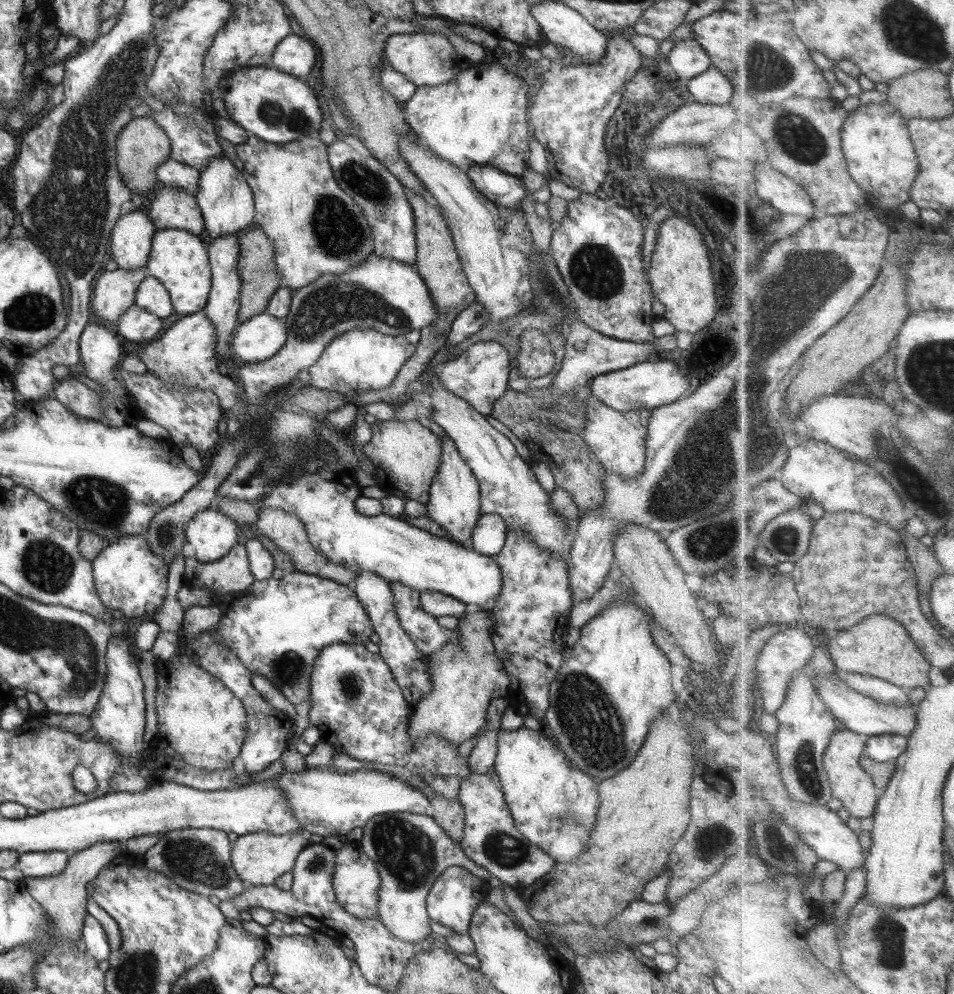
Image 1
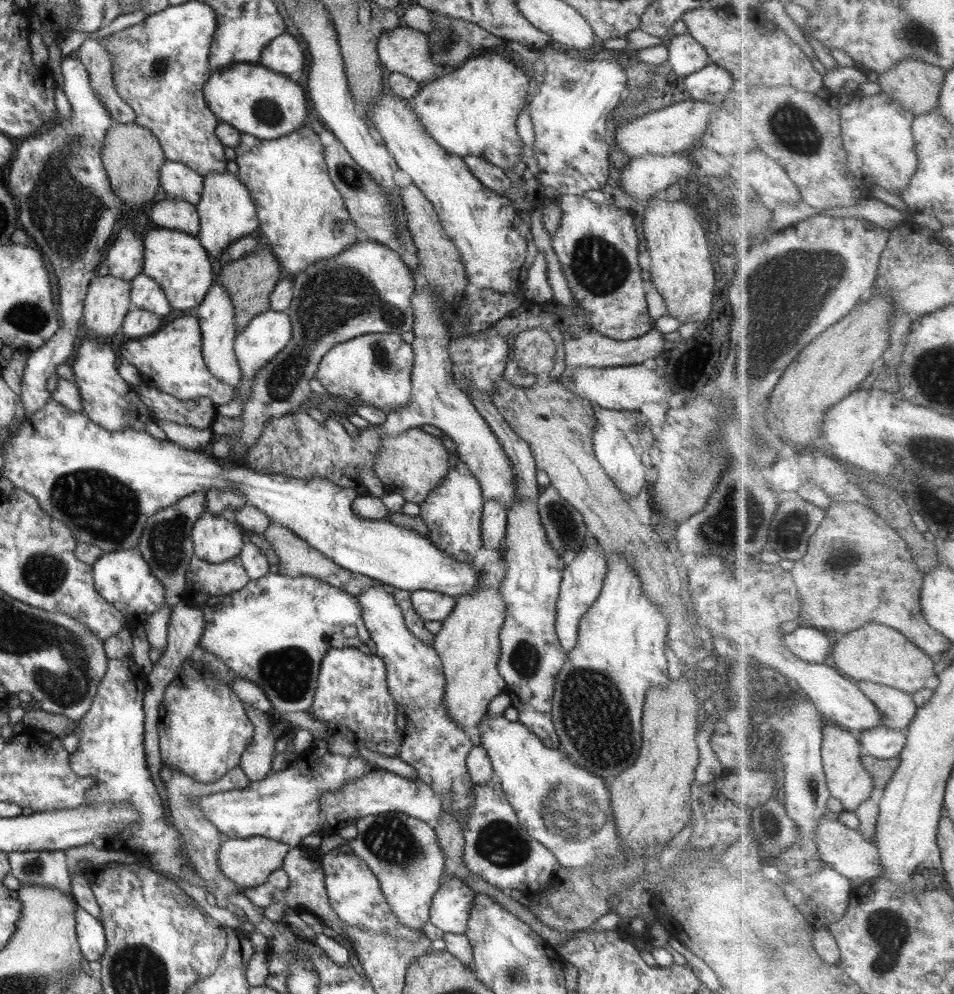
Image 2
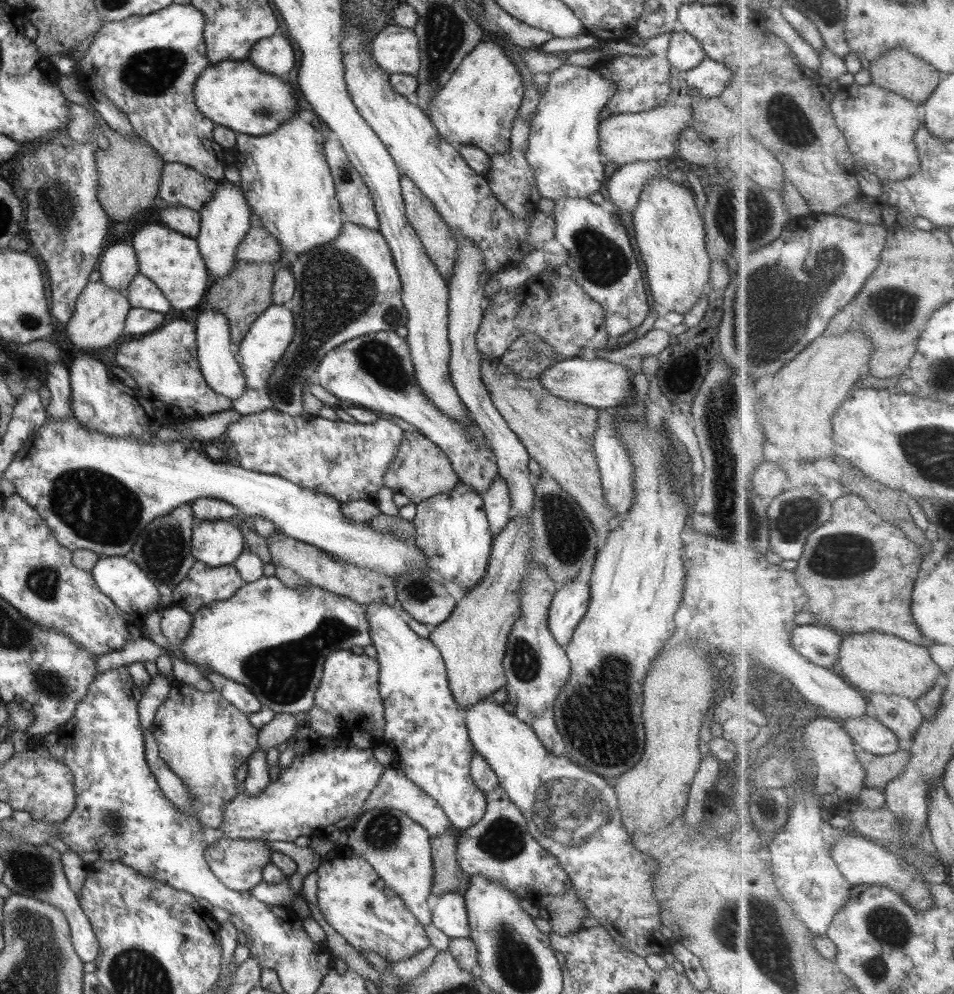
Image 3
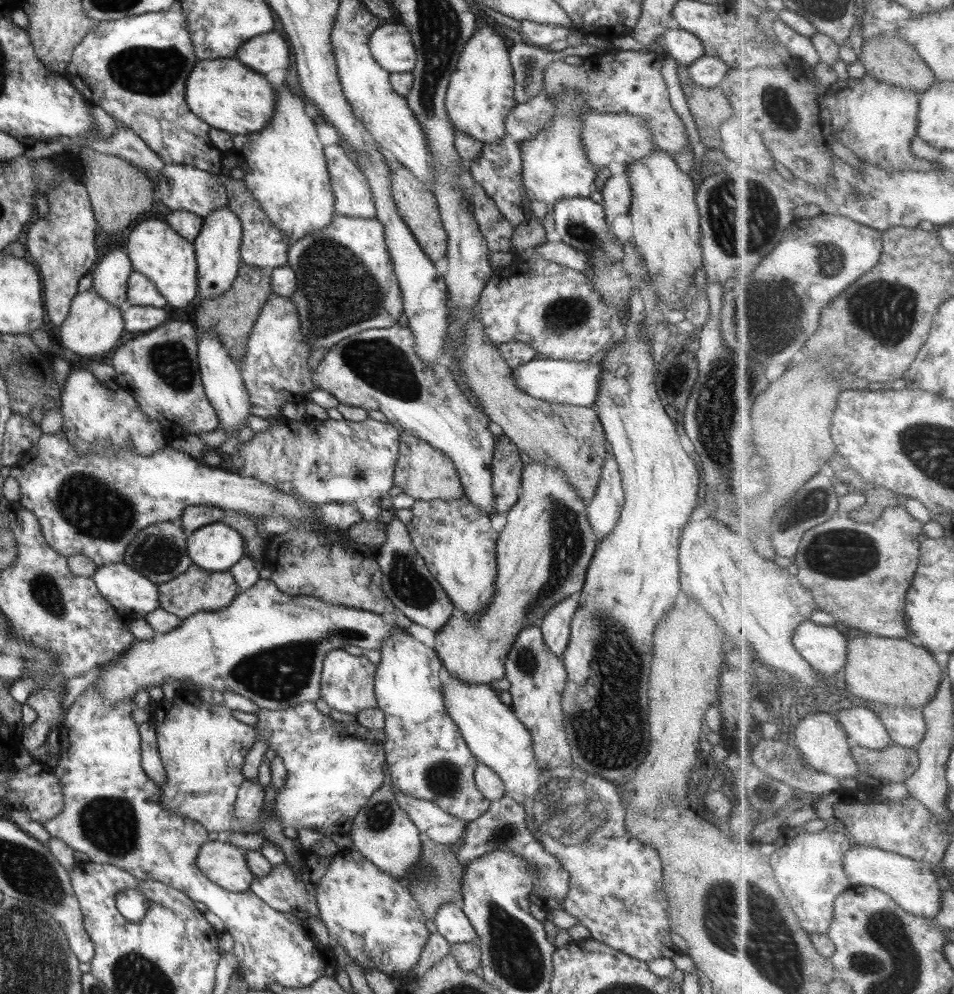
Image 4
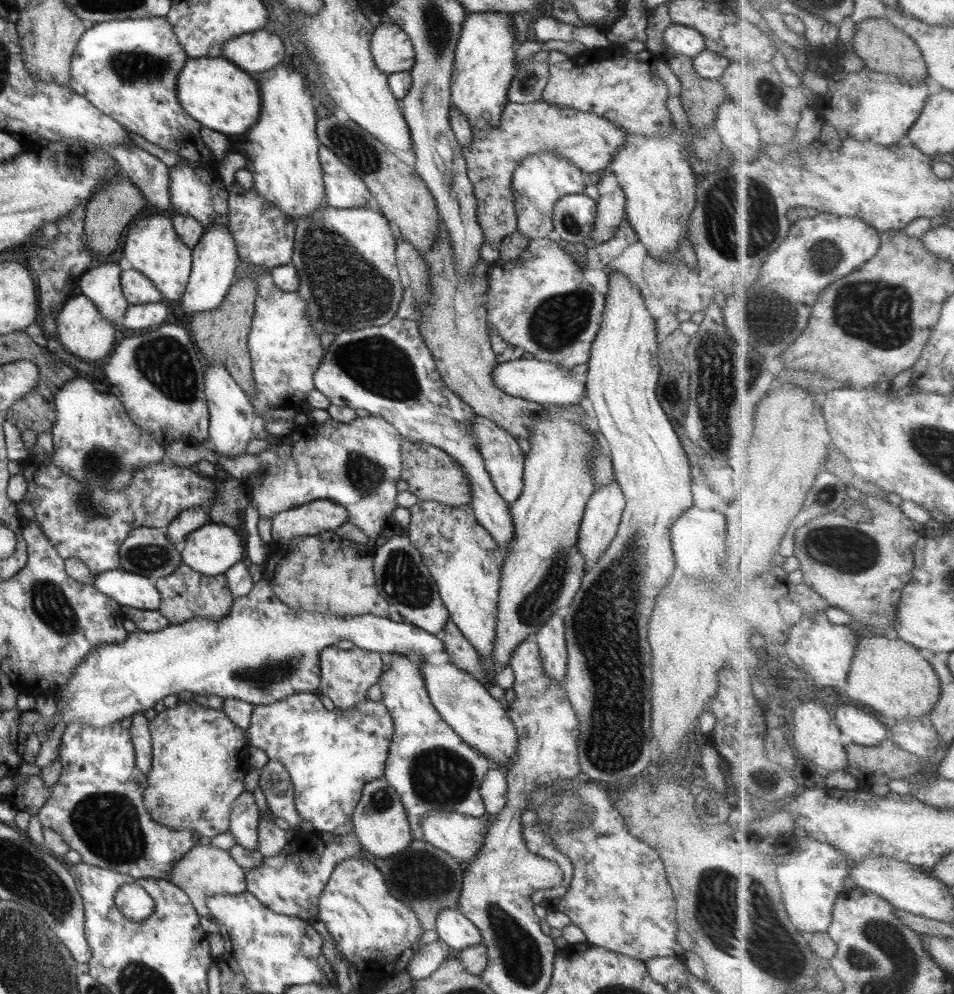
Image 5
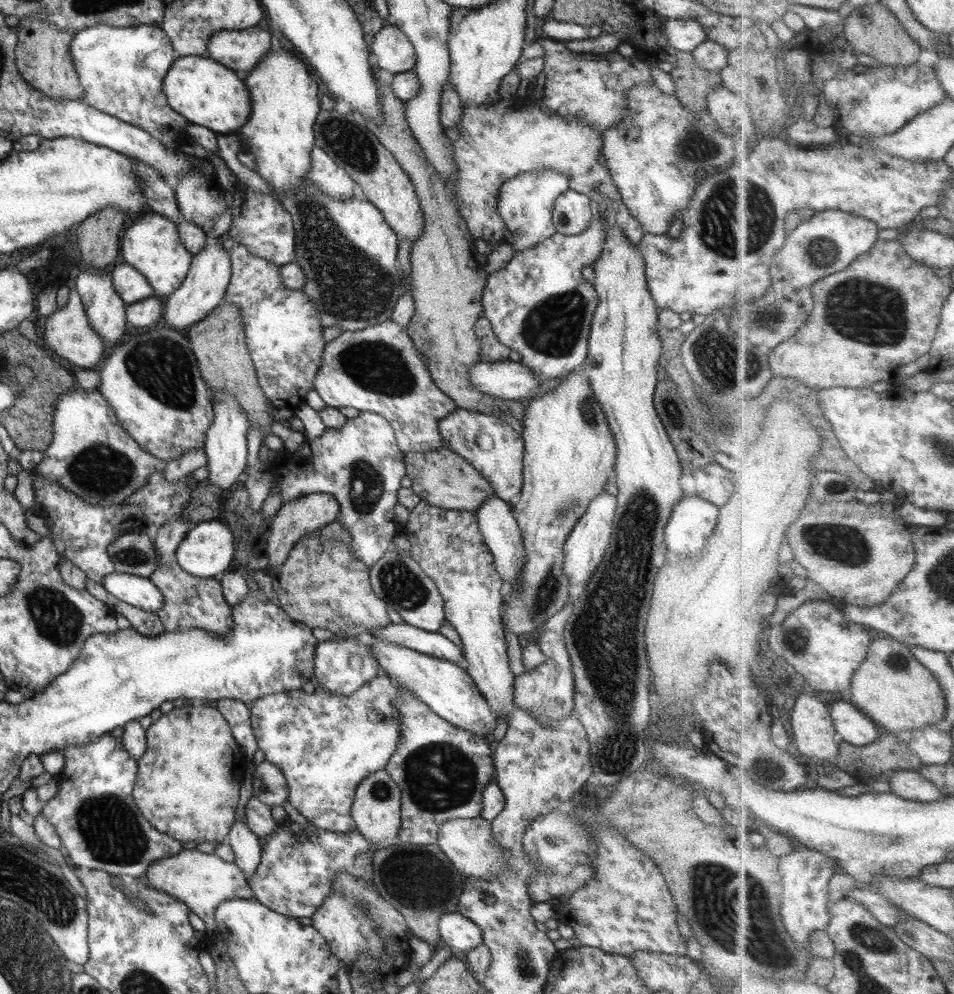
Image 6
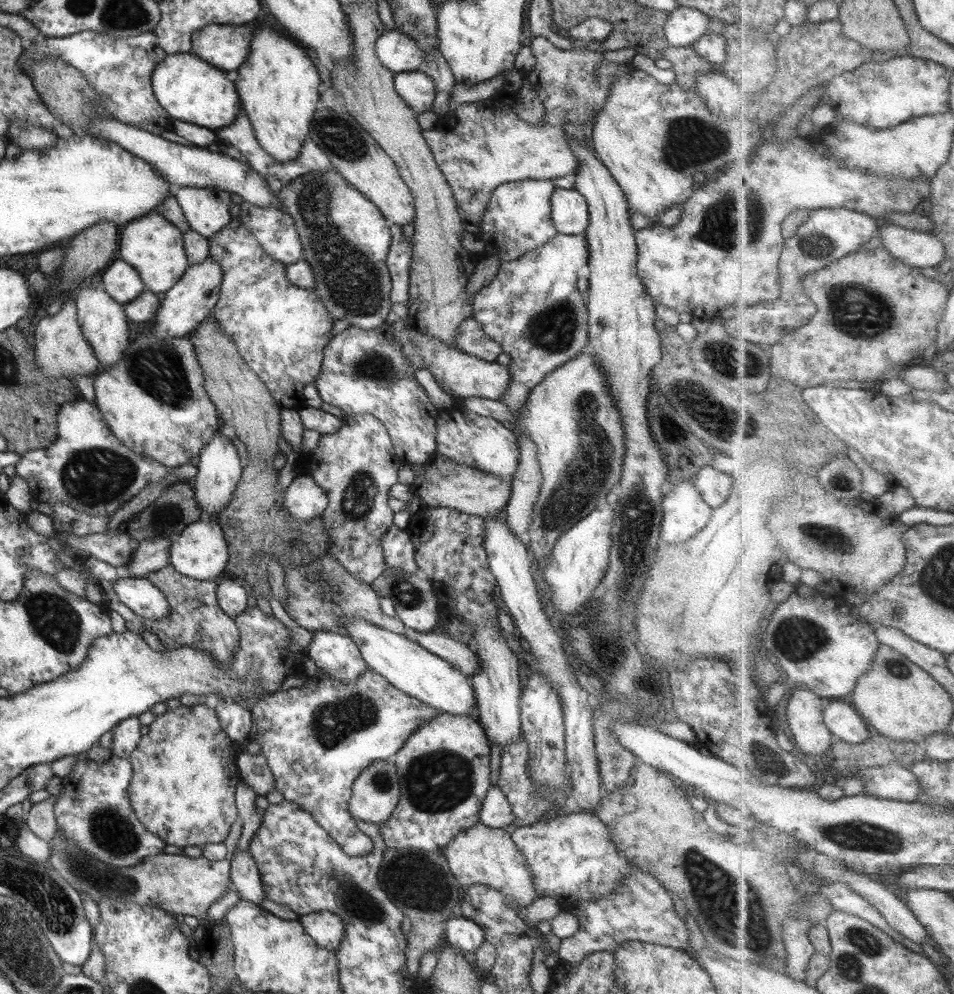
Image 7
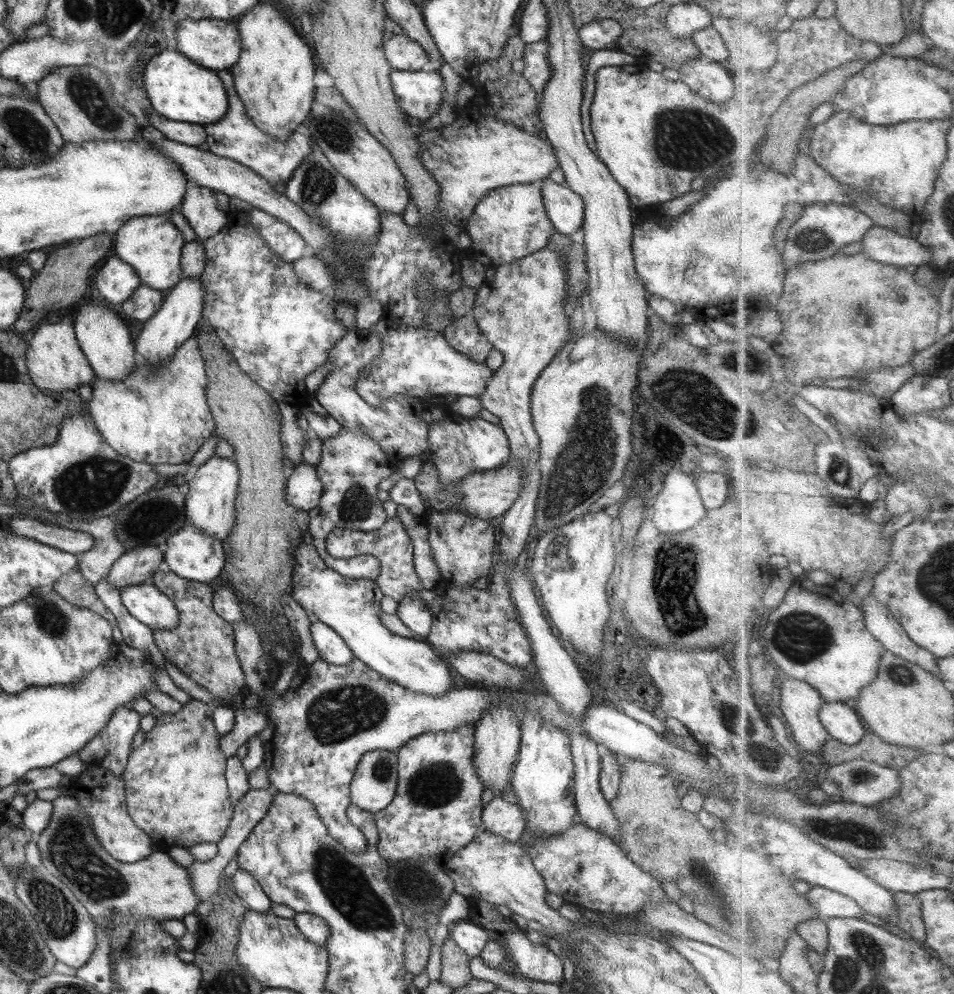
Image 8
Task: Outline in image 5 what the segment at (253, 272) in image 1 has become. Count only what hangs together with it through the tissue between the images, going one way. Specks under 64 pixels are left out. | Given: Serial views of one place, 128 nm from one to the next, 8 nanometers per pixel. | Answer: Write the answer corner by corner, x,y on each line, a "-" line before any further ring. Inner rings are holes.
244,275
233,283
220,306
192,315
189,318
187,329
203,362
205,364
218,362
226,366
228,373
234,377
234,381
242,387
250,400
256,391
254,378
252,378
250,352
247,346
254,316
254,298
256,298
256,277

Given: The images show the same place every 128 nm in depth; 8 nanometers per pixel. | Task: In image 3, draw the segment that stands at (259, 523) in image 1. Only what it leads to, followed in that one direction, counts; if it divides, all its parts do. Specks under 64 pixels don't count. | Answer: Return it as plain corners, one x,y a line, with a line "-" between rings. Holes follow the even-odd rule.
278,530
265,539
271,554
270,562
276,568
275,575
287,587
294,588
300,585
320,587
335,595
348,597
365,607
370,603
384,603
390,606
397,603
394,579
386,574
380,574
376,570
365,570
350,562
344,562
328,554
326,550
320,550
316,546
290,538

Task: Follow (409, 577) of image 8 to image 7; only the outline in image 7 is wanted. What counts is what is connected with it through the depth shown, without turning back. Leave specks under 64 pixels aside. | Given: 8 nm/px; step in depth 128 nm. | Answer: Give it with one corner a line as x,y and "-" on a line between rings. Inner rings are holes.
396,525
390,526
382,536
380,547
384,551
386,566
404,569
410,573
419,572
415,561
415,546
406,529
400,529

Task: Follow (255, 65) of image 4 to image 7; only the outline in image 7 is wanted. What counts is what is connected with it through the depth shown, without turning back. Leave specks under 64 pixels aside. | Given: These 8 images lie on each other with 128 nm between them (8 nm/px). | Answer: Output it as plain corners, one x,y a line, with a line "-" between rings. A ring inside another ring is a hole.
208,24
196,30
188,44
192,45
194,55
225,71
244,67
250,52
250,38
254,34
254,24
222,25

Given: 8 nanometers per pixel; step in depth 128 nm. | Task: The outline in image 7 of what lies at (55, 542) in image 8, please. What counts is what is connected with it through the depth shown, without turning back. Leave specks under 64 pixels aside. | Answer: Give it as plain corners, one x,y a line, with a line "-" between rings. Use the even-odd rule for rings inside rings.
30,511
26,521
28,527
44,535
46,538
55,538
66,548
74,550
82,549
94,558
98,558
116,568
128,566
130,558
134,556
135,548
131,543
138,543
133,540
132,535
122,532
118,535
106,533
86,534
84,538
78,538
78,534
59,532
54,528
52,517
38,511

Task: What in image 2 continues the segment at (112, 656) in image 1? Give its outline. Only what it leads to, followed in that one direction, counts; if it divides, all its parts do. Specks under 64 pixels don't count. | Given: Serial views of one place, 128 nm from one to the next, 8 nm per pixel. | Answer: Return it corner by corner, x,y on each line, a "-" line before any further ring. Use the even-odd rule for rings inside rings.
133,653
119,659
108,659
107,672
104,675
104,679
98,686
98,693
94,698
93,704
90,710
86,712
86,715
78,721
78,728
73,733
80,739
80,746
78,751
70,755
69,765
74,774
81,777
94,777
94,786
90,790
86,790
86,804
85,806
93,806
94,804
119,804
120,802
131,802
133,808
139,811
139,818
130,828
120,832
120,834
114,834
114,836
108,836
102,843
97,843
92,840
90,842
93,845
102,846
108,850
125,852
131,854
140,859
140,862
149,862
148,868
166,876
166,873
172,874
172,876
178,876
181,880
186,880
194,886
202,886
206,891
214,893
214,888
204,882
198,874
192,872
190,868
190,862
188,862
188,856
184,852
184,842
178,828
174,826
171,821
170,825
166,823
163,818
164,810
162,808
162,799
160,798
160,792
156,784
154,784
154,778
148,770
148,764
145,758
145,747
143,744
145,729
144,729
144,706
143,697
145,693
145,676
136,668
134,664

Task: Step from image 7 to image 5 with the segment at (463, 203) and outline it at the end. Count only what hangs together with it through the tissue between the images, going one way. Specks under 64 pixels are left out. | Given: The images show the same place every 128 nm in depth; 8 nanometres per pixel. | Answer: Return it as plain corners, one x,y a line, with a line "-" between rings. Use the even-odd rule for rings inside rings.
508,102
502,110
498,126
490,130
472,128
470,146
461,146
467,175
472,181
478,202
477,218
486,243
496,246
517,230
512,188
513,172
524,157
554,151
574,163
582,172
602,172
610,166
614,154
626,144
626,131
612,121
590,112
548,102
518,104

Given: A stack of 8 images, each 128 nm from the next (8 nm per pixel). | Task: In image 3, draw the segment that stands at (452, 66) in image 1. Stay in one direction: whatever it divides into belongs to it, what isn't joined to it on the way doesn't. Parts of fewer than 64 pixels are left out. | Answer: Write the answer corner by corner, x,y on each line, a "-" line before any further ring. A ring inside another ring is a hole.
390,23
374,36
370,54
380,68
390,74
416,77
420,70
420,47
414,29

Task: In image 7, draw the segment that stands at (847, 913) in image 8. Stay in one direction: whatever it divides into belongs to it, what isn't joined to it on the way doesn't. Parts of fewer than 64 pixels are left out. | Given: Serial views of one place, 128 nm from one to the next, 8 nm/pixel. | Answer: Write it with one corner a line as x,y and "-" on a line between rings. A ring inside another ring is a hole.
822,882
824,897
828,897
835,910
842,910
858,915
866,920
872,921
878,928
894,934
894,927
880,913
878,907
872,905
868,898
862,896
858,891
852,889
848,883
825,884

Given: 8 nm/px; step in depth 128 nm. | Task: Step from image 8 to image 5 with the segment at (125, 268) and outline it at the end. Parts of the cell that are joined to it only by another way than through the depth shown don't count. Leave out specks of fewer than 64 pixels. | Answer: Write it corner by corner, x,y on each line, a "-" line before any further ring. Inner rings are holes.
124,270
120,273
120,286
130,305
162,302
162,293
154,283
136,270

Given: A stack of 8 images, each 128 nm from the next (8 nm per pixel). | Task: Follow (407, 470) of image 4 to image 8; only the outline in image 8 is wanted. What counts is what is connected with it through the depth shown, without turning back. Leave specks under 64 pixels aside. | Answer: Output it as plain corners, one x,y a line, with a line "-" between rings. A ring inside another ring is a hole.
508,458
505,466
499,467
495,470
490,470
481,474
470,474
462,478
458,483
450,483
450,487
442,485
440,481
439,471
435,466
434,461
423,459
422,469
420,473
412,478
415,482
416,488
428,498
428,502
437,511
448,511
450,506
460,506
464,513
471,517
478,517
482,520
490,521
492,519
500,518
510,507
514,501
518,499
518,495
522,493
522,478
524,472
520,470
518,462
512,458

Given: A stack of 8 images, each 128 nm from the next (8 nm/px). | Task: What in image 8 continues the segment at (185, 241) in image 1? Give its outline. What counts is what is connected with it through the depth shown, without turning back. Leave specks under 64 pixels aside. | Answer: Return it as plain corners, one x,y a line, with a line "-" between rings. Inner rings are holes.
168,216
130,218
117,232
113,246
116,257
126,262
146,286
162,291
172,289
183,278
181,253
184,238

